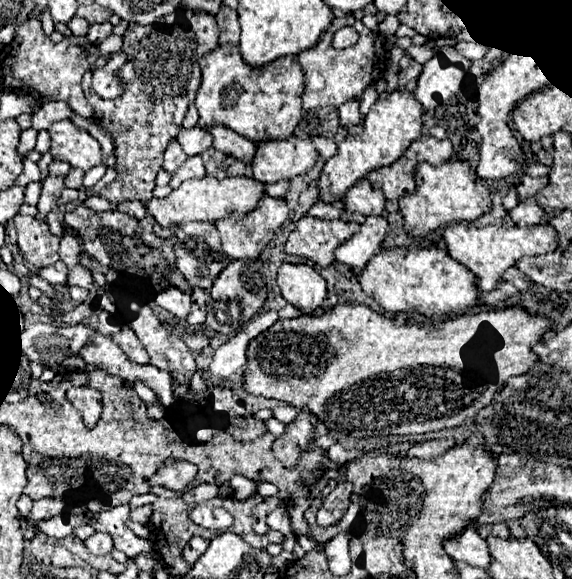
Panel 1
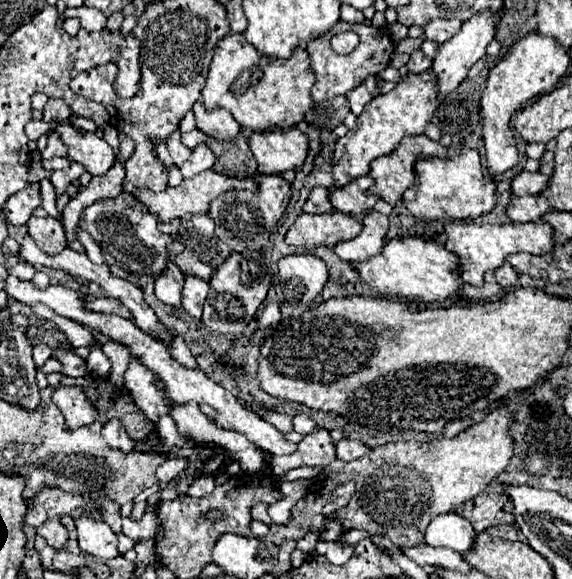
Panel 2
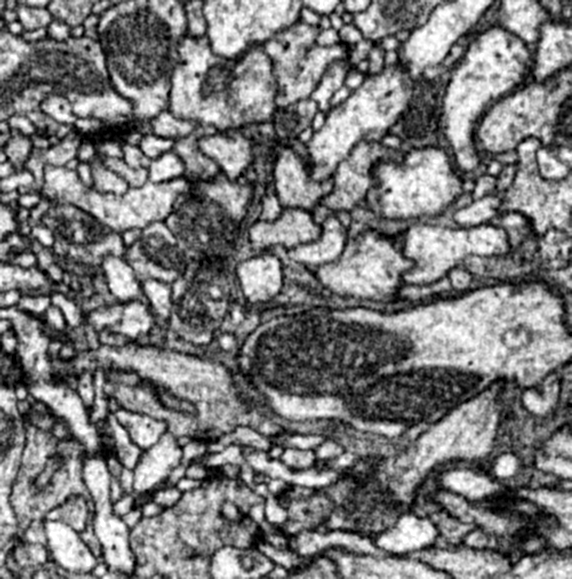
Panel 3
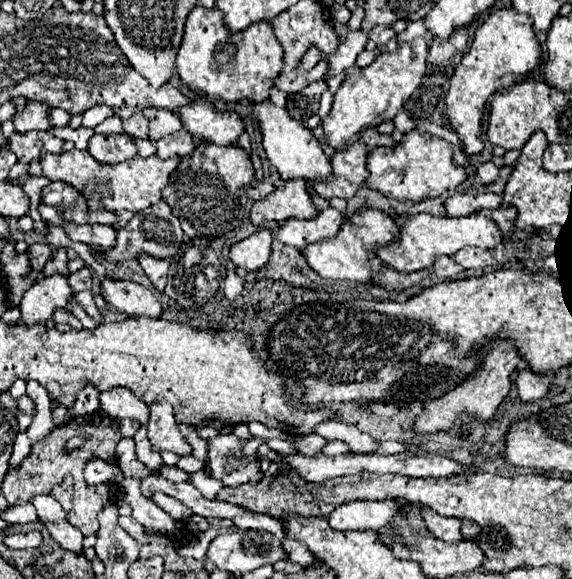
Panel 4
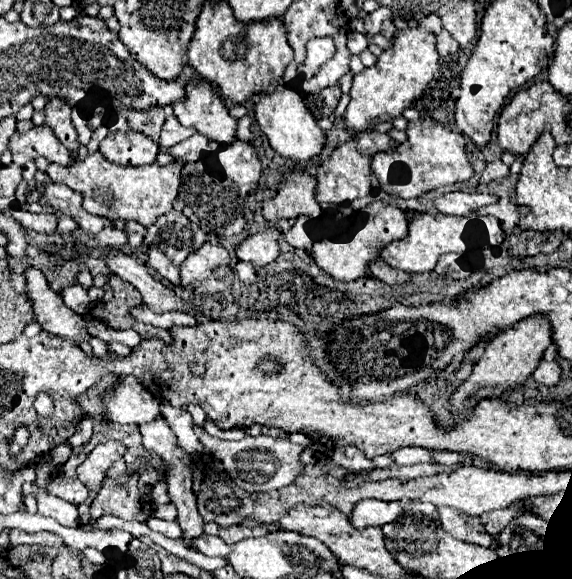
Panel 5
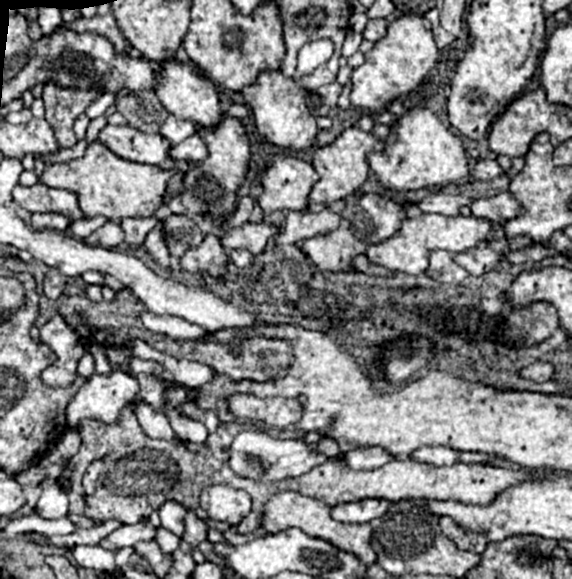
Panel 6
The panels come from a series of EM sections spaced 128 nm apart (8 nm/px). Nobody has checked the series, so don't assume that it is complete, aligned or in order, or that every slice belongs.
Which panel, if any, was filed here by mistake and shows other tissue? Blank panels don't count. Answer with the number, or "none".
none

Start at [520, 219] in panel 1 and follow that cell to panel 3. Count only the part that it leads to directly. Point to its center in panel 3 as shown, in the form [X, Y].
[478, 214]

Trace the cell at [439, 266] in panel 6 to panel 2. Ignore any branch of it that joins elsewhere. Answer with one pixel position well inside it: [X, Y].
[508, 277]

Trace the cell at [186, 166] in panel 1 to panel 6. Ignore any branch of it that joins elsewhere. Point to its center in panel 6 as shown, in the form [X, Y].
[193, 149]

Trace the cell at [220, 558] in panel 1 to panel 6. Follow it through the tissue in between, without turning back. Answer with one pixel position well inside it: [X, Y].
[258, 560]

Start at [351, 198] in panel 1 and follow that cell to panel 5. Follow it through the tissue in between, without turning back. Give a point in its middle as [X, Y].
[292, 133]

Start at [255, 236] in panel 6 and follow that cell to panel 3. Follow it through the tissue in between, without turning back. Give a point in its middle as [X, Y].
[261, 278]

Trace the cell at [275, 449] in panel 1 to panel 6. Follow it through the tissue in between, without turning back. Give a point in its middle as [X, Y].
[363, 459]

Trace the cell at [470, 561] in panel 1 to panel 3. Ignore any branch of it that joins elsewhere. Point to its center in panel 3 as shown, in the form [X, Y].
[411, 534]

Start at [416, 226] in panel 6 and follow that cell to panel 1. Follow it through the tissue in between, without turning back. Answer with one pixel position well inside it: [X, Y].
[488, 252]

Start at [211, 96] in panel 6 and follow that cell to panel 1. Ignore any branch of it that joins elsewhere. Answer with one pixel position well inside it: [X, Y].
[282, 159]

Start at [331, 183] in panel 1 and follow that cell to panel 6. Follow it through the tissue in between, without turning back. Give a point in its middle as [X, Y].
[401, 62]

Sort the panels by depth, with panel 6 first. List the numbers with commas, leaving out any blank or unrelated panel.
6, 5, 4, 3, 2, 1

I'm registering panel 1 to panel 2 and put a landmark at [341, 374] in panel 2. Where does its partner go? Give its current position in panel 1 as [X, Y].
[335, 376]

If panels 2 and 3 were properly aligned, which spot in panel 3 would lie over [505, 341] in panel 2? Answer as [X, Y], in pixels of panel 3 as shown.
[474, 346]

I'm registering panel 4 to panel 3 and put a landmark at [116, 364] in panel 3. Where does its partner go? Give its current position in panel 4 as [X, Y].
[115, 344]

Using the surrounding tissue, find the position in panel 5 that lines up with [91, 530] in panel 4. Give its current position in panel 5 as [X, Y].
[116, 540]

